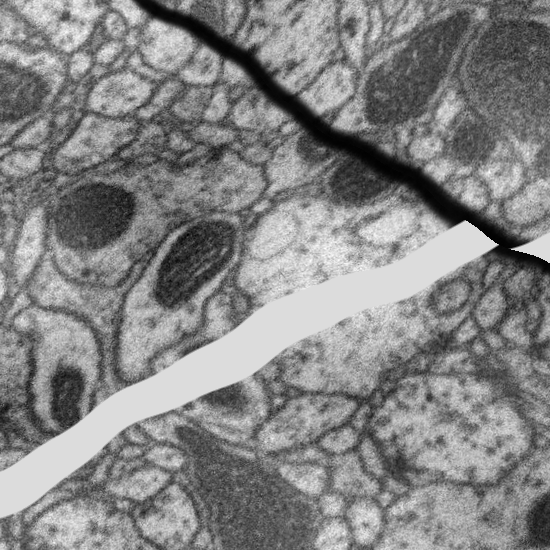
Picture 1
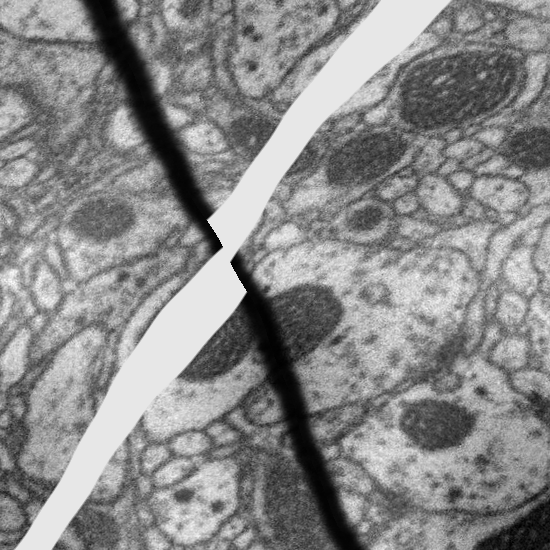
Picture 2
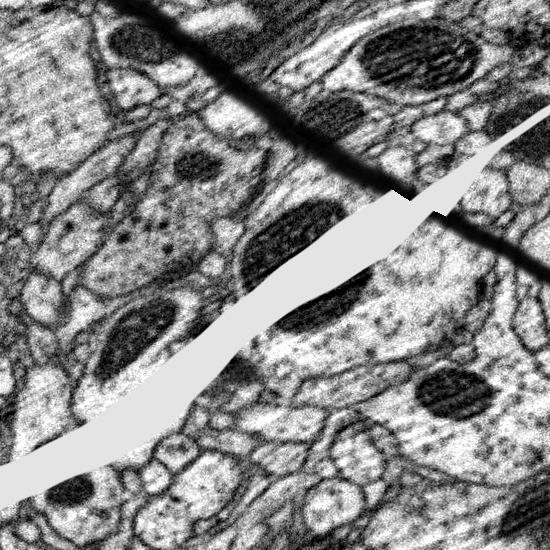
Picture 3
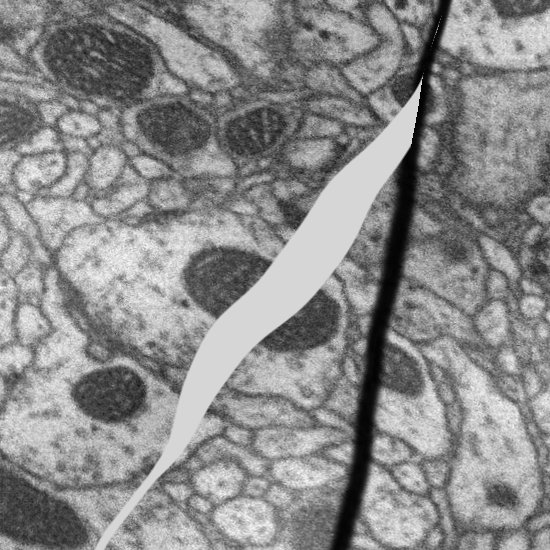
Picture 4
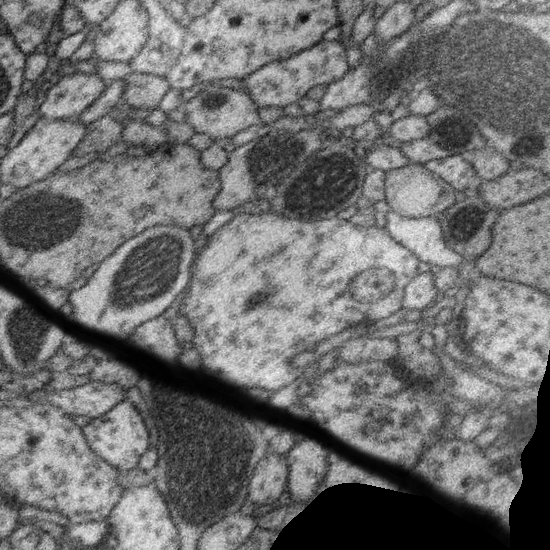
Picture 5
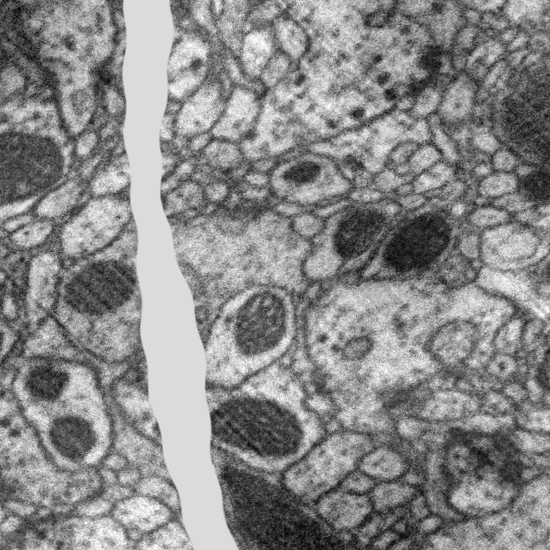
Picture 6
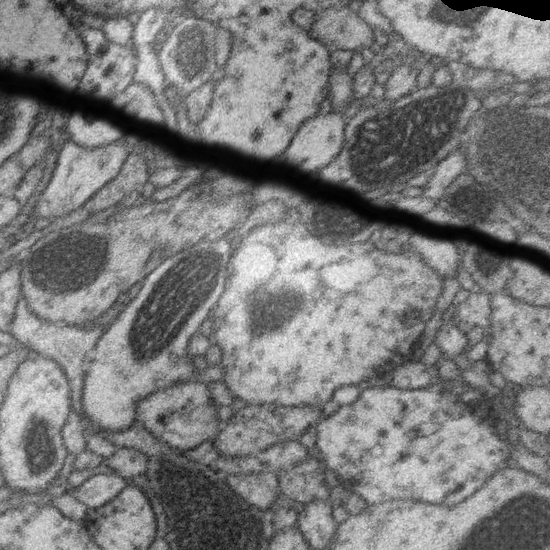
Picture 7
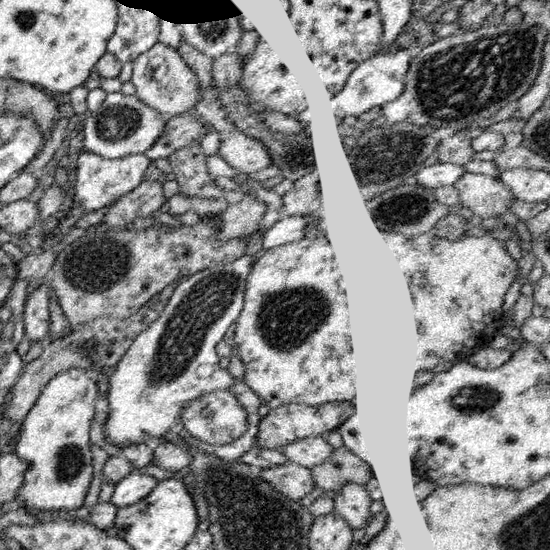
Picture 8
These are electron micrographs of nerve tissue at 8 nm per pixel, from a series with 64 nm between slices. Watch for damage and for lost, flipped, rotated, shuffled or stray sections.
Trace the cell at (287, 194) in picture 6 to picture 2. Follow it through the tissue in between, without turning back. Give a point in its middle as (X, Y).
(202, 138)

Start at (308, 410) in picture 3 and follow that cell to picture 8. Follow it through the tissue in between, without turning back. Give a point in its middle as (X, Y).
(309, 452)

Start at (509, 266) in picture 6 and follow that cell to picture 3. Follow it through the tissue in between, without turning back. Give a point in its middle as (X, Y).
(397, 165)

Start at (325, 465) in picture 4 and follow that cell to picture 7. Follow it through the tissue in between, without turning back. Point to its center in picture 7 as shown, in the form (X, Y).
(261, 490)

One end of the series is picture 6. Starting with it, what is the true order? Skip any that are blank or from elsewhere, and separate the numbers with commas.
6, 5, 1, 7, 8, 2, 4, 3

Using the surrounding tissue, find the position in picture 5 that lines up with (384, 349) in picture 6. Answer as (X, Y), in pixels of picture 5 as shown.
(288, 297)

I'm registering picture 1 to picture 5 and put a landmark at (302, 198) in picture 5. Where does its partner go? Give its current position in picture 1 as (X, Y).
(349, 185)

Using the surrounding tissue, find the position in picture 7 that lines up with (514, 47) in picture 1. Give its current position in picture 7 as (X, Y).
(499, 131)

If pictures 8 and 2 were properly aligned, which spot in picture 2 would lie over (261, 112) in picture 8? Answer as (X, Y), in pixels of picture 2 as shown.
(226, 100)

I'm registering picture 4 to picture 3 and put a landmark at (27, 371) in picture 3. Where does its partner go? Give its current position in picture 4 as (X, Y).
(509, 408)

